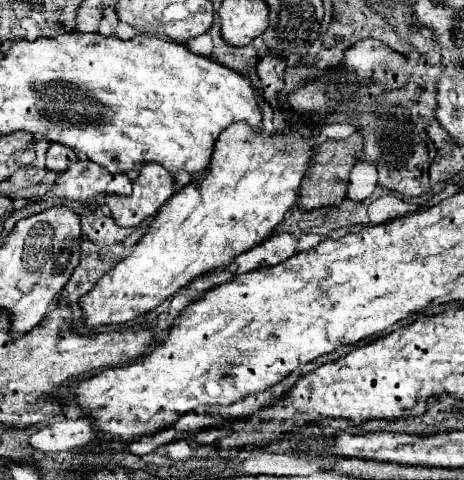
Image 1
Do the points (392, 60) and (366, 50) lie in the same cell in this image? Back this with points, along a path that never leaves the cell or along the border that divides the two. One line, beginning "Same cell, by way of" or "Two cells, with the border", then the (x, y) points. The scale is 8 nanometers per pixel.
Same cell, by way of (366, 51)

